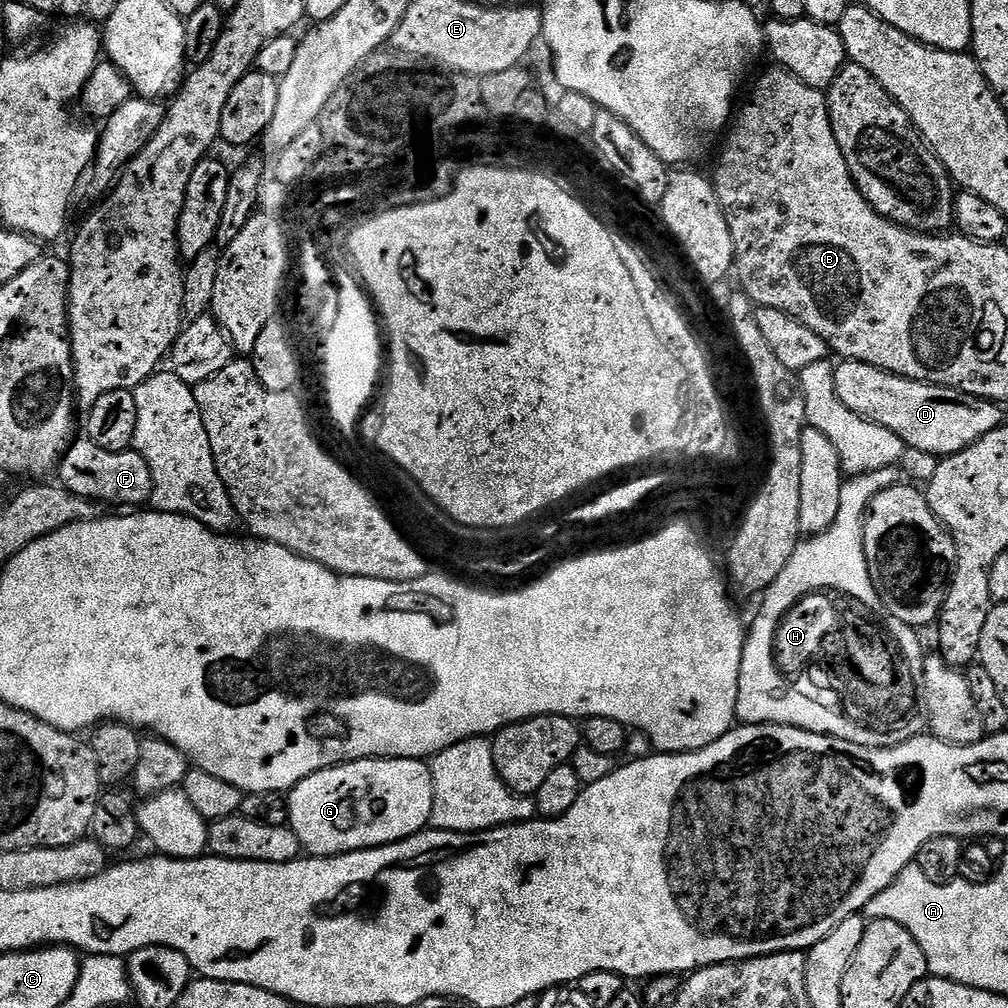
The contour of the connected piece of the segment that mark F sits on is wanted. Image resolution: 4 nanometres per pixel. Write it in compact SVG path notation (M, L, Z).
M87 438L80 439L72 443L68 448L68 453L60 459L58 477L60 476L59 483L63 488L70 490L76 496L81 496L87 500L95 500L104 506L107 506L107 504L144 506L151 501L152 475L150 474L150 466L146 466L146 462L135 450L111 452L110 450L102 450L102 446L98 446L92 440Z

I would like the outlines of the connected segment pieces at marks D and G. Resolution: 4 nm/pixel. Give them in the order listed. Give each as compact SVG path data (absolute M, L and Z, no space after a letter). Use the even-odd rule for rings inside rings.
M841 359L839 363L835 365L833 376L834 388L842 404L854 414L871 420L878 426L884 426L887 430L892 430L905 446L914 450L922 450L939 458L953 456L966 450L970 445L978 443L982 438L986 438L986 434L990 434L1005 423L1004 412L1000 409L1003 407L995 400L983 400L937 384L923 384L917 380L907 380L881 368L870 366L866 362Z
M397 756L352 760L349 764L335 764L333 768L318 770L314 774L310 774L310 778L302 778L302 782L295 784L287 793L286 799L288 801L287 827L291 828L292 833L298 838L301 849L312 858L341 856L347 852L362 852L365 848L381 848L383 844L397 844L400 840L425 831L429 827L434 810L434 782L432 781L431 767L424 760L407 760L407 758L398 758Z

